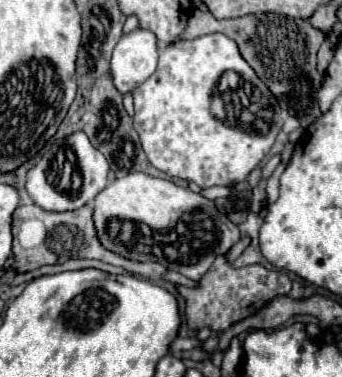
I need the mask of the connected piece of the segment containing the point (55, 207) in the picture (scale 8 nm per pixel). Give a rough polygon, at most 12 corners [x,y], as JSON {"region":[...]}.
{"region":[[85,133],[43,147],[27,193],[73,211],[107,185],[109,163]]}

